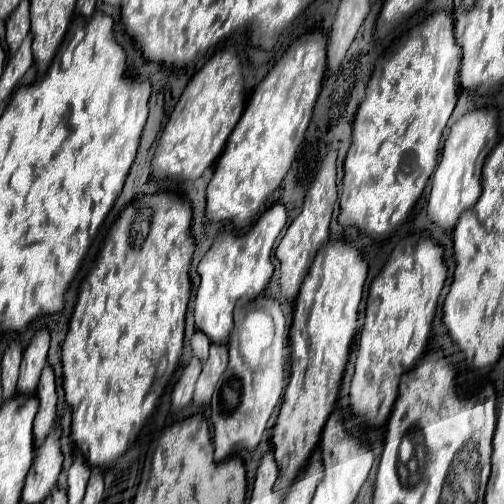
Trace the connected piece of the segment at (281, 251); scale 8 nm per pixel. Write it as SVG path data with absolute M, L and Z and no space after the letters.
M330 150L324 160L320 170L316 172L306 196L304 196L304 206L298 218L288 226L286 236L280 240L276 258L280 260L280 288L282 296L290 302L298 296L298 288L310 268L310 262L314 260L314 254L322 244L328 242L328 226L332 220L332 208L336 202L336 150Z

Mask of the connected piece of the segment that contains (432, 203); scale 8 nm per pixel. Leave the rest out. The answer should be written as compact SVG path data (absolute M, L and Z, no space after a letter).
M478 108L464 114L458 122L452 124L450 134L442 148L442 160L432 174L432 190L428 198L428 218L440 228L454 228L458 216L472 208L480 198L480 170L484 158L494 148L498 140L498 112L494 108Z

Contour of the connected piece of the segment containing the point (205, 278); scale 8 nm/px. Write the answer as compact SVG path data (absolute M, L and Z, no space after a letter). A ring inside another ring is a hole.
M278 202L272 208L268 208L242 238L230 232L220 232L210 250L200 260L198 274L202 282L194 300L194 318L196 328L204 332L212 340L212 344L226 344L232 330L232 310L236 300L244 296L254 300L266 290L274 274L270 254L284 226L286 226L286 208L284 204Z

